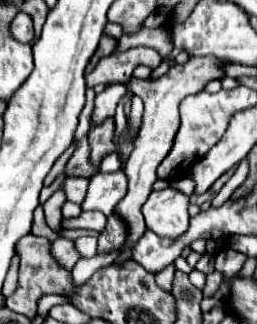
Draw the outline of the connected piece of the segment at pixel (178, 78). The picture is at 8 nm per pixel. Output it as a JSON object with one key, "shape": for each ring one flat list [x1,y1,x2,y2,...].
{"shape":[[189,56,189,60,185,64,175,64,165,76,161,76,159,80,139,80,139,78,129,78,127,88,137,94,143,100,143,122,139,128,139,134,133,142,133,150,125,162,125,176,127,176,127,194,123,196,123,200,115,206,113,214,117,214,125,228,127,228,127,238,123,242,123,246,119,248,119,256,113,264,123,264,127,260,131,260,131,248,135,246,135,242,145,234,145,222,141,218,141,206,145,202,145,198,151,194,151,186,157,180,157,166,163,162,165,154,169,154,169,146,173,146,173,134,179,126,179,104,185,96,197,94,201,92,207,82,211,80,223,80,225,78,225,64,229,64,229,60,225,58,217,58,217,56]]}

